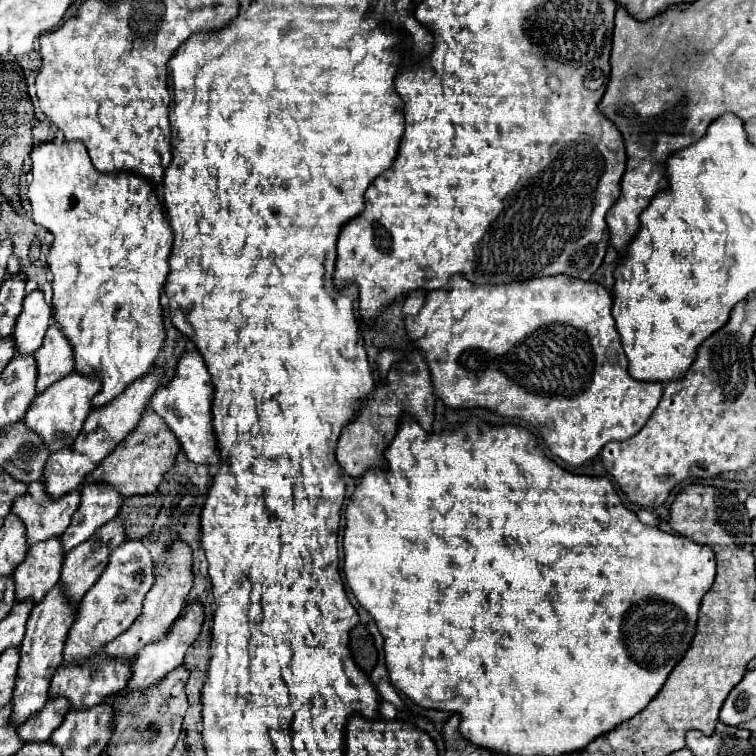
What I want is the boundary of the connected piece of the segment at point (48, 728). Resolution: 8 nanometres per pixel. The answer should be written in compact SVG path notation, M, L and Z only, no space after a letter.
M65 697L49 699L41 711L33 713L31 719L23 721L17 727L17 733L23 741L47 741L51 733L63 723L67 711L69 711L69 701Z

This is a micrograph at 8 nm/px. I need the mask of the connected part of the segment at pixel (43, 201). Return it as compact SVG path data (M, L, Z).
M45 141L45 143L39 143L33 151L31 151L31 159L33 159L33 165L31 165L31 173L29 173L29 185L27 185L27 197L31 201L31 207L33 207L33 219L35 223L43 225L45 229L49 229L55 239L53 239L53 245L51 245L51 251L49 251L49 257L47 257L47 263L49 263L49 269L53 271L53 305L55 305L55 321L59 323L61 331L65 333L65 337L69 339L71 347L73 347L73 353L75 353L75 369L83 375L99 375L101 381L103 381L103 389L101 393L97 393L97 397L93 399L93 405L99 407L107 401L113 401L119 393L125 391L125 387L129 383L133 383L135 379L143 377L145 373L149 373L155 365L155 359L157 359L157 353L161 351L163 347L163 341L165 341L165 327L163 327L163 317L161 317L161 305L159 305L159 297L161 297L161 291L163 291L163 285L165 285L165 279L167 279L167 273L169 273L169 251L171 251L171 245L173 245L173 229L167 221L167 213L165 213L165 207L157 195L157 189L151 181L147 181L145 177L137 175L137 173L127 173L127 171L113 171L113 173L99 173L91 159L89 159L89 153L85 149L83 143L79 141Z

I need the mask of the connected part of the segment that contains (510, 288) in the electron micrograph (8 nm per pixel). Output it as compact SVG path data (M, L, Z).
M451 277L441 289L429 291L425 295L425 305L421 307L417 315L407 315L405 331L407 331L407 337L415 343L415 347L425 353L435 393L445 403L447 409L483 407L501 417L515 415L523 421L529 421L539 429L543 441L547 443L553 455L561 457L567 465L577 467L597 457L599 451L609 441L623 441L623 439L637 435L641 427L647 423L647 419L651 417L663 393L661 383L645 383L645 381L631 379L627 371L627 357L623 353L621 339L619 339L619 333L615 329L615 321L611 315L611 307L613 307L613 299L605 287L599 287L593 281L579 281L573 277L539 277L535 281L525 281L525 283L515 283L515 285L469 285L467 281L463 281L463 277Z

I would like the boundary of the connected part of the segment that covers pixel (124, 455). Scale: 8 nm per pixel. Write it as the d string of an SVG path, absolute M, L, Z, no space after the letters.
M147 409L139 421L135 433L127 435L115 447L115 451L109 457L105 457L101 465L97 465L97 469L87 477L87 483L105 481L105 483L113 485L123 497L155 493L163 475L173 467L179 449L181 449L181 445L179 445L175 433L169 429L169 425L153 409Z

